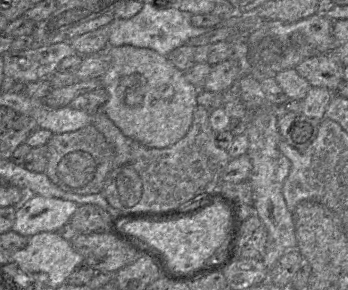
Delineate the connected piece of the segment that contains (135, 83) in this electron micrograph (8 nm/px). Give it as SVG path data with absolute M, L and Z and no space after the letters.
M131 45L108 47L108 69L102 77L102 87L107 91L105 114L122 133L140 144L156 149L170 147L183 138L190 129L198 105L199 88L188 82L184 72L178 70L167 58L148 48Z

